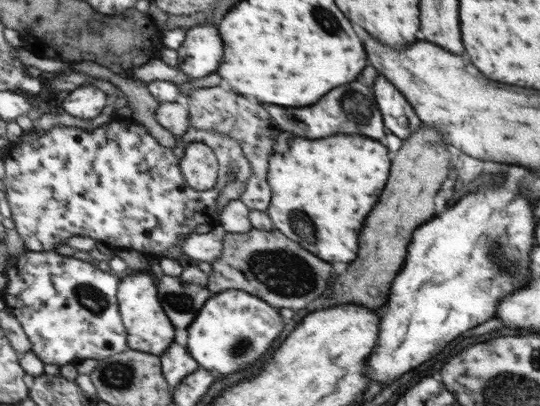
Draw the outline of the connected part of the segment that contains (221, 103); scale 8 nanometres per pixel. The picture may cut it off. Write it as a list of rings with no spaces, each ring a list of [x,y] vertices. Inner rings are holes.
[[[218,85],[189,90],[185,104],[191,113],[191,126],[200,130],[218,131],[234,137],[239,142],[251,164],[251,177],[244,182],[245,191],[240,199],[246,203],[246,208],[250,211],[266,211],[271,199],[271,190],[266,180],[267,158],[271,153],[274,134],[278,130],[278,126],[272,122],[266,110],[260,108],[254,98],[232,94]]]

